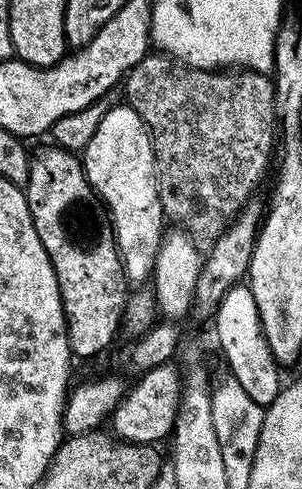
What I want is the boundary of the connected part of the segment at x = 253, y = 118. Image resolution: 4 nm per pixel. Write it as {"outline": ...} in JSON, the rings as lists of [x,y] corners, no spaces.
{"outline":[[[149,53],[128,72],[122,91],[127,106],[142,117],[152,135],[165,216],[187,233],[201,253],[212,251],[228,226],[255,196],[252,194],[263,181],[264,174],[267,171],[269,174],[278,143],[275,82],[262,71],[190,67],[163,53]]]}

